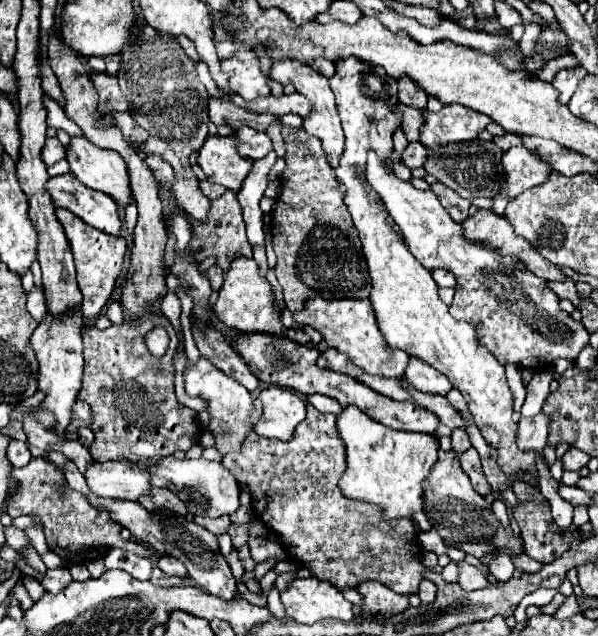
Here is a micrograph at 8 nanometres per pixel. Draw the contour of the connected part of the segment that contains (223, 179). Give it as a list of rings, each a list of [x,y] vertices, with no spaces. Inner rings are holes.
[[[210,134],[202,148],[198,150],[198,166],[204,170],[210,182],[222,184],[234,192],[242,186],[246,174],[250,172],[252,160],[240,156],[238,140],[232,136]]]

